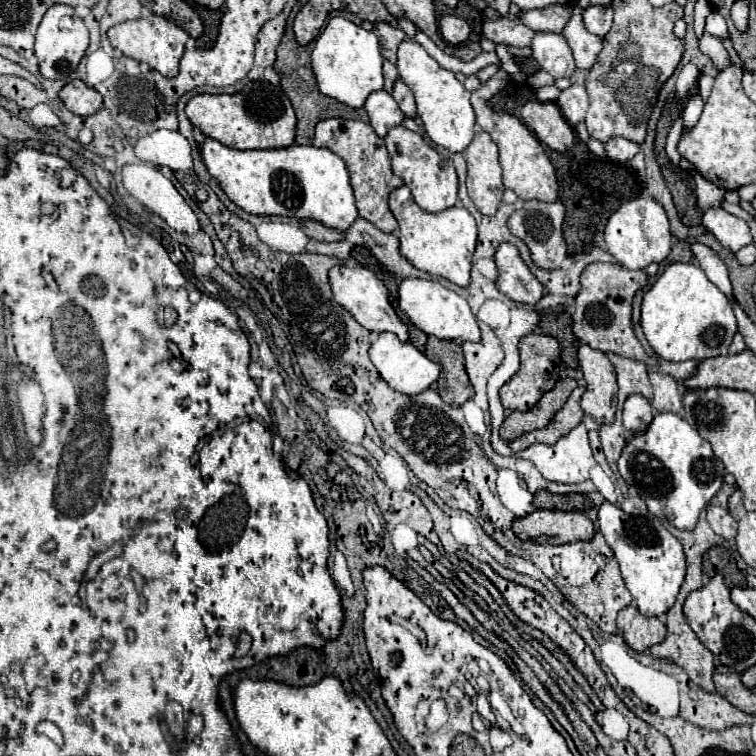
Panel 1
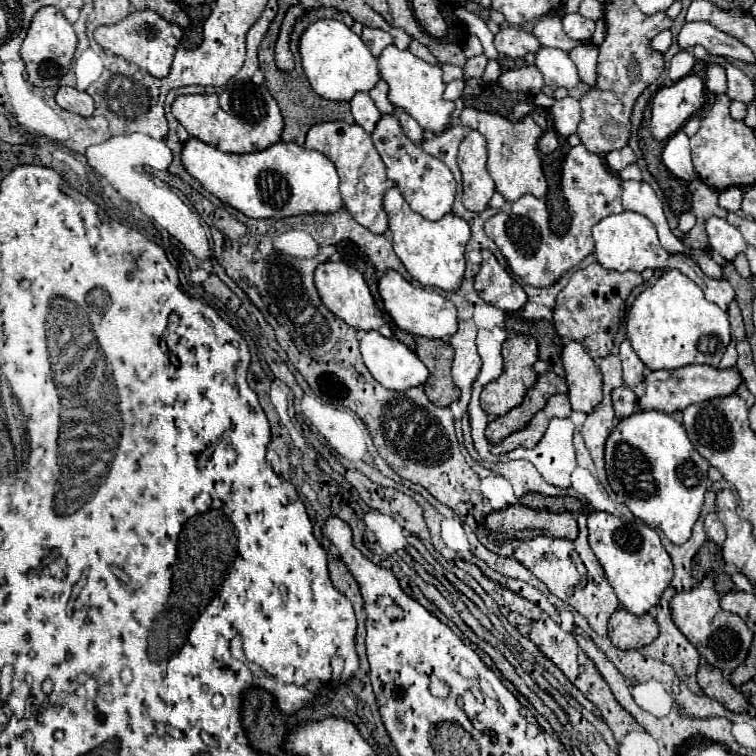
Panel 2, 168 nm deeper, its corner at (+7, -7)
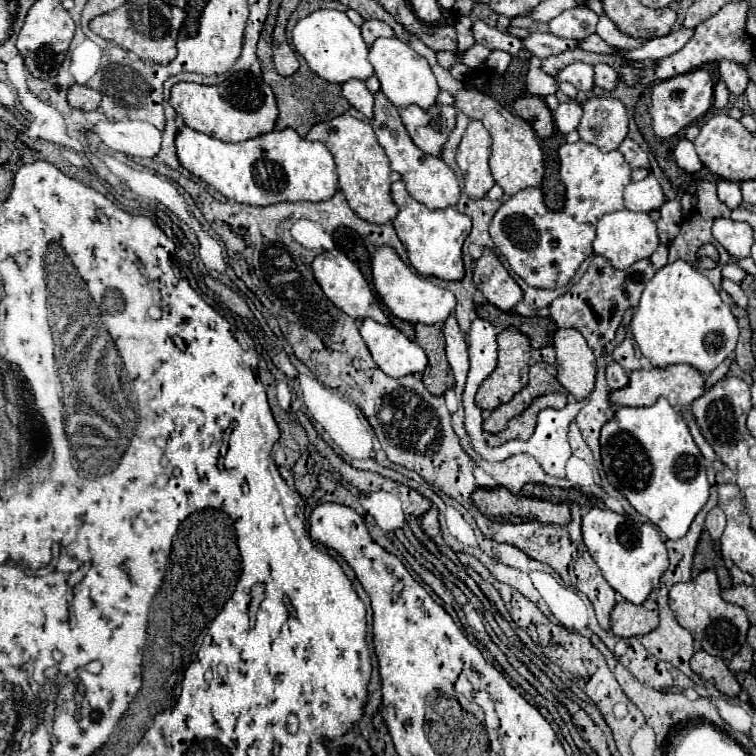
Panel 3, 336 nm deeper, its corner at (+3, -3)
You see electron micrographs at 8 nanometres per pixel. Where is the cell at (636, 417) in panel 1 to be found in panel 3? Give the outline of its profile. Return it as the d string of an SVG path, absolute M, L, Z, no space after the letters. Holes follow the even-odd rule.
M609 362L607 368L605 368L605 376L607 376L607 384L609 388L623 388L627 386L629 378L627 378L627 372L623 370L623 366L619 362Z

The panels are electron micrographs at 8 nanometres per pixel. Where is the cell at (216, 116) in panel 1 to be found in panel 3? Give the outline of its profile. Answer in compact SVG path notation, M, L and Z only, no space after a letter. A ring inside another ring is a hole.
M237 72L217 86L179 82L171 88L169 104L189 128L223 142L243 142L271 132L277 120L277 102L269 84L251 72Z

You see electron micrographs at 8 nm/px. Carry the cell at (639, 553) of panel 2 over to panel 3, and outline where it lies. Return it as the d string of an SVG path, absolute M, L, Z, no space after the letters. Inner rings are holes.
M591 508L581 516L581 532L591 558L597 562L603 578L615 588L615 592L633 604L643 604L651 590L657 588L659 578L669 564L667 548L657 528L649 522L635 522L609 508Z

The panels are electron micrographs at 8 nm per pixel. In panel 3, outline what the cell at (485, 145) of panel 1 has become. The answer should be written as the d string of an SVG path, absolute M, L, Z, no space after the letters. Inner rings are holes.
M471 120L457 148L457 164L463 172L465 192L471 198L483 198L495 184L489 170L491 136L479 120Z

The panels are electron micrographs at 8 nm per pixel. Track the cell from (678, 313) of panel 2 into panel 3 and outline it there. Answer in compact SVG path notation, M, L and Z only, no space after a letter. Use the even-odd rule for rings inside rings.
M675 260L671 264L665 264L647 282L647 286L641 294L639 306L635 308L635 314L631 320L631 332L637 340L643 356L651 362L653 368L667 368L673 364L689 364L695 370L701 370L703 376L709 376L725 358L733 356L737 336L739 336L737 320L731 314L731 308L719 298L719 292L713 288L713 284L707 280L707 276L699 274L685 260Z

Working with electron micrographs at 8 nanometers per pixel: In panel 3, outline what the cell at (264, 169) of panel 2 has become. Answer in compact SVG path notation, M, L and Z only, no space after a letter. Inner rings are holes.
M189 126L177 132L177 158L185 170L201 178L225 198L251 206L277 202L321 202L337 192L337 170L331 152L321 142L309 142L295 130L271 130L245 142L221 142Z

